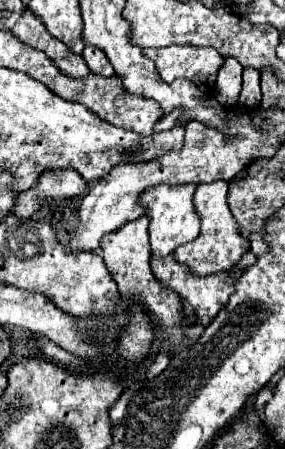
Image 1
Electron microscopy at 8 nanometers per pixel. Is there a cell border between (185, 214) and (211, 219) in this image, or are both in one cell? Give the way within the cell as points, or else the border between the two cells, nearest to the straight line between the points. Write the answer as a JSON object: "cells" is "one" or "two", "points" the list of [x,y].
{"cells":"two","points":[[171,255],[178,246],[187,244],[199,236],[201,220],[193,203],[196,185]]}

